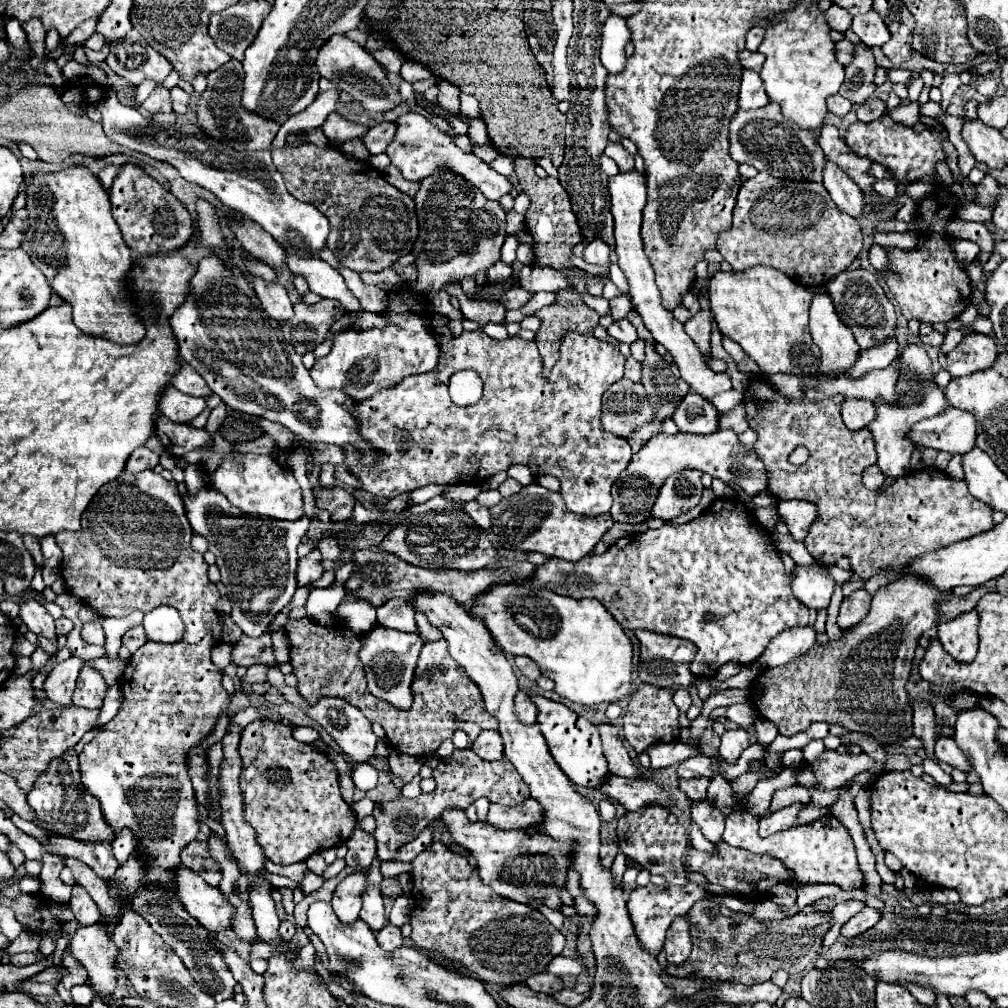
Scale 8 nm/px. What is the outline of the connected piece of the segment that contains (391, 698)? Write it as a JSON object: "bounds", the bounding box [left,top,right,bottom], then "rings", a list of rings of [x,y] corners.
{"bounds":[360,627,424,709],"rings":[[[378,627],[368,633],[360,649],[360,661],[364,663],[370,693],[400,709],[408,709],[412,705],[410,683],[412,683],[414,667],[416,667],[422,645],[424,641],[416,633],[402,633],[402,631],[394,631],[388,627]]]}

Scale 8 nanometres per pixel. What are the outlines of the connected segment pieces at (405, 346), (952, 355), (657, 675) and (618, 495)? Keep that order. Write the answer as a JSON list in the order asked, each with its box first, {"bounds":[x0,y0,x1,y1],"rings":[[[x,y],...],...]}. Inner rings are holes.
[{"bounds":[310,289,440,401],"rings":[[[406,289],[400,295],[404,297],[404,305],[388,307],[388,311],[386,311],[388,327],[373,327],[366,329],[366,331],[356,331],[356,335],[350,335],[350,329],[346,329],[334,339],[334,349],[326,357],[316,359],[314,367],[310,369],[310,377],[314,379],[316,385],[320,385],[320,389],[340,389],[348,395],[350,395],[350,391],[354,391],[354,399],[364,401],[382,389],[390,389],[390,387],[398,385],[408,375],[426,373],[426,371],[432,371],[436,367],[440,349],[438,349],[436,339],[426,329],[426,323],[422,319],[424,311],[426,311],[426,309],[422,309],[422,297],[418,297]]]},{"bounds":[946,331,998,377],"rings":[[[974,331],[966,335],[956,345],[956,349],[952,349],[946,355],[946,363],[948,363],[946,371],[952,377],[962,377],[962,375],[970,375],[976,371],[992,369],[996,359],[998,359],[998,347],[994,339],[984,333]]]},{"bounds":[634,631,698,689],"rings":[[[634,631],[640,641],[640,679],[654,687],[668,687],[668,689],[688,689],[694,685],[696,677],[690,671],[690,663],[694,661],[698,649],[692,641],[684,641],[680,637],[668,637],[648,631]]]},{"bounds":[610,429,766,525],"rings":[[[720,429],[712,435],[658,433],[652,439],[648,439],[648,443],[638,453],[632,455],[628,467],[620,473],[620,479],[614,485],[614,491],[612,491],[614,503],[610,509],[614,523],[638,525],[646,521],[650,517],[650,509],[656,503],[656,497],[664,481],[670,475],[680,473],[684,469],[698,469],[698,471],[710,473],[712,477],[718,477],[728,485],[740,487],[746,495],[756,495],[760,491],[766,491],[766,473],[764,473],[762,461],[740,445],[738,435],[734,431]]]}]

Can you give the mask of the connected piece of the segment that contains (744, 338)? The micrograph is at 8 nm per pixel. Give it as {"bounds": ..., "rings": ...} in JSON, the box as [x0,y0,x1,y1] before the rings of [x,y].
{"bounds":[710,267,820,375],"rings":[[[760,267],[744,273],[716,271],[710,281],[710,307],[720,333],[734,339],[766,375],[810,375],[820,367],[820,349],[808,337],[808,305],[812,291],[786,273]]]}

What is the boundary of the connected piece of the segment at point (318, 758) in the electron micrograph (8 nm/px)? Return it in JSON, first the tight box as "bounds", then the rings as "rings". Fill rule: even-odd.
{"bounds":[239,721,356,863],"rings":[[[252,721],[242,731],[239,754],[246,767],[240,775],[244,819],[254,827],[272,863],[300,863],[312,853],[342,845],[352,835],[356,815],[340,795],[334,763],[316,747],[296,741],[288,725]]]}

